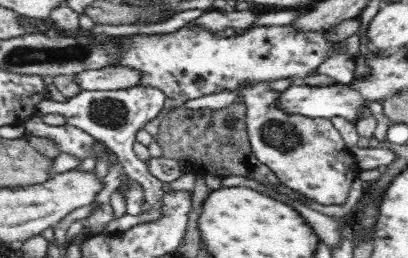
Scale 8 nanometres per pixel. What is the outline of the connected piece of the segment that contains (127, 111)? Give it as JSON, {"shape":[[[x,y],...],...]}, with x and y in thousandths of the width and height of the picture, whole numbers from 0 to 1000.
{"shape":[[[343,329],[306,349],[270,349],[265,357],[196,357],[191,372],[159,395],[135,395],[125,384],[103,388],[88,411],[91,453],[147,446],[162,481],[196,496],[228,527],[235,550],[257,558],[260,574],[284,597],[301,663],[348,721],[355,756],[358,814],[375,810],[404,748],[397,702],[363,671],[358,628],[343,620],[328,593],[326,562],[333,550],[333,512],[353,500],[358,481],[382,457],[404,411],[409,376],[382,341],[346,341]]]}

